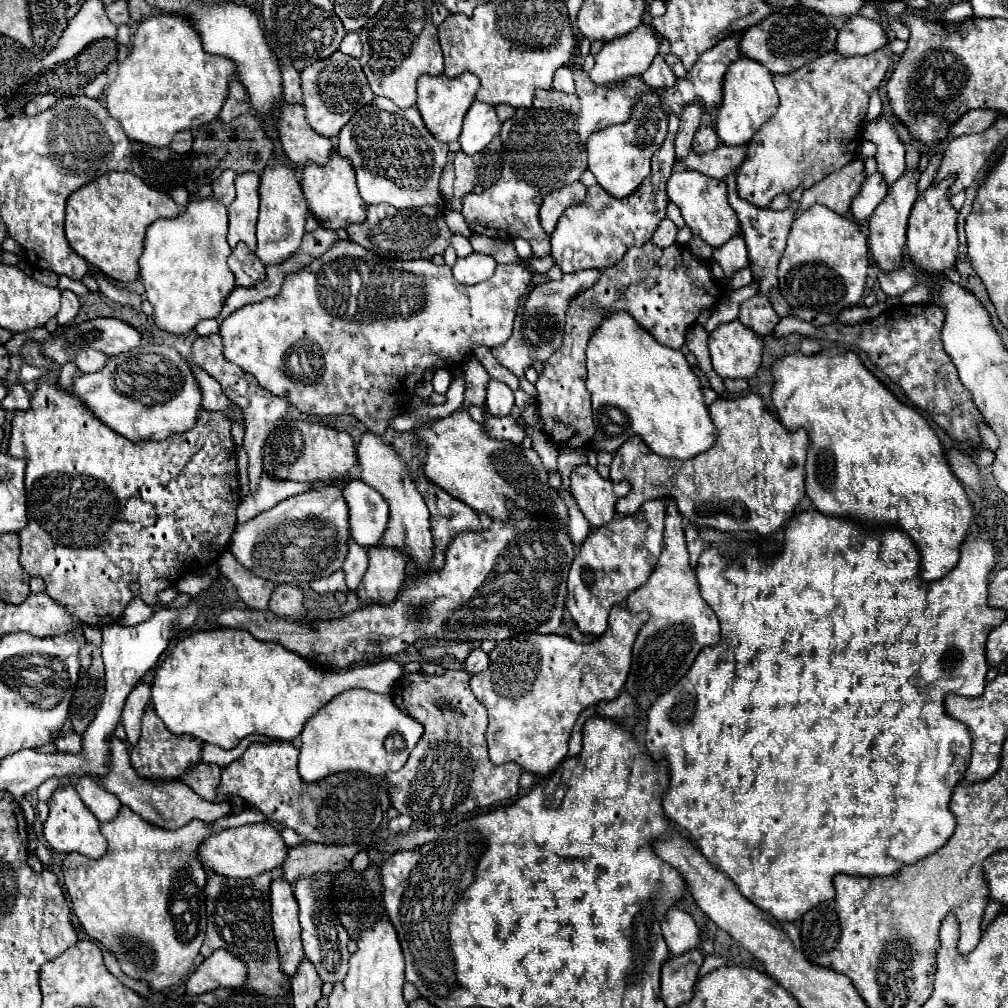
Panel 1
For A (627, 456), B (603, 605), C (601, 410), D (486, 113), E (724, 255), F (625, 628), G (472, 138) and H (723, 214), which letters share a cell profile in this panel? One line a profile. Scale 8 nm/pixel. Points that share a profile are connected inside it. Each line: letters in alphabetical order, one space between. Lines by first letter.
A
B
C
D G
E
F
H

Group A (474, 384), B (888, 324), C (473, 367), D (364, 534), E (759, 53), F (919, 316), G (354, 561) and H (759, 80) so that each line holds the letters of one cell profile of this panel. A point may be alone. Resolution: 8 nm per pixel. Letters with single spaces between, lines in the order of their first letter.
A C
B F
D
E
G
H

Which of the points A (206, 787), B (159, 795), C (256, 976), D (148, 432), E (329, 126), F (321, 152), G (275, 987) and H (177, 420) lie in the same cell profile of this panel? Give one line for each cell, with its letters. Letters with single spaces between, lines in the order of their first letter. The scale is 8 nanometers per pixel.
A
B
C G
D H
E
F

